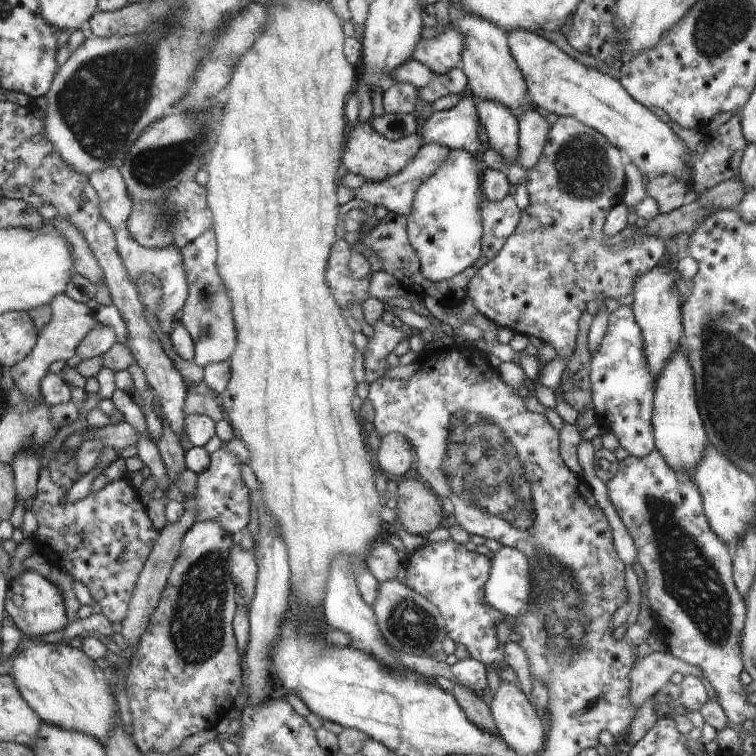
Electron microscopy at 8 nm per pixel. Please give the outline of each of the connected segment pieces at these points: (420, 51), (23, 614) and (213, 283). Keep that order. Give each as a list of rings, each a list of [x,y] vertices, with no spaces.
[[[448,26],[433,39],[423,39],[417,44],[414,58],[429,66],[436,74],[443,75],[461,68],[465,52],[465,36],[458,29]]]
[[[25,571],[12,580],[7,608],[23,635],[30,639],[62,632],[72,623],[67,609],[67,600],[61,593],[61,589],[48,578],[34,571]]]
[[[210,227],[196,240],[181,248],[181,255],[189,283],[189,296],[180,310],[179,320],[190,333],[195,348],[194,362],[203,368],[210,363],[228,362],[236,350],[237,328],[232,298],[217,267],[217,239]]]

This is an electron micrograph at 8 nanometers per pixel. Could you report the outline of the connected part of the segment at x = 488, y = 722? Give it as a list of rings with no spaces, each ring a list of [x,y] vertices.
[[[455,683],[453,690],[454,697],[456,697],[458,704],[462,710],[466,712],[470,720],[472,720],[479,729],[493,733],[494,737],[499,736],[487,698],[480,698],[478,695]]]

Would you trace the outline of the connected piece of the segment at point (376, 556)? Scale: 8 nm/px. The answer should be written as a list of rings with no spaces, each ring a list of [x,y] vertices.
[[[387,541],[374,542],[367,556],[367,568],[379,583],[396,579],[401,563],[398,551]]]

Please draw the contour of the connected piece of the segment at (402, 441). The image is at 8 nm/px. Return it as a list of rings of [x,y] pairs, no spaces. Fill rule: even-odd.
[[[391,431],[381,437],[380,446],[375,452],[379,468],[392,474],[392,476],[402,476],[406,470],[412,466],[414,456],[412,456],[412,442],[408,442],[403,434]]]

